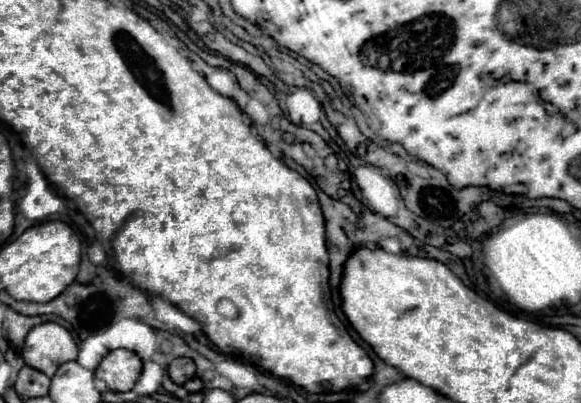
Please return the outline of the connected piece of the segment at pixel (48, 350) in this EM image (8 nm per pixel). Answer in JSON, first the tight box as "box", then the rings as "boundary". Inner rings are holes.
{"box":[21,322,77,378],"boundary":[[[45,322],[27,334],[21,354],[27,366],[37,368],[51,378],[61,364],[77,360],[77,344],[67,328]]]}

